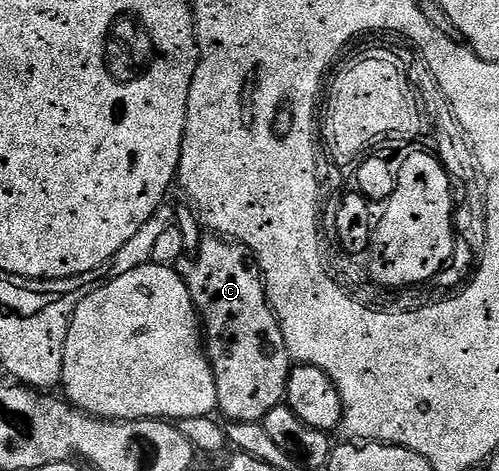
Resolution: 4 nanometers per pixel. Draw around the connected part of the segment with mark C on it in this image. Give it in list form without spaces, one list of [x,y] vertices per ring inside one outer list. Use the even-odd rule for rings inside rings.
[[[204,237],[201,238],[200,246],[195,248],[192,260],[188,263],[188,268],[183,268],[184,283],[188,286],[188,292],[192,298],[192,304],[195,305],[197,312],[202,316],[202,331],[206,336],[206,354],[209,363],[212,365],[212,371],[216,374],[216,406],[219,414],[224,414],[225,420],[233,423],[242,421],[261,422],[270,409],[281,406],[285,402],[288,393],[288,378],[294,366],[294,360],[286,349],[286,341],[282,337],[280,322],[276,320],[276,313],[272,309],[272,302],[268,300],[268,288],[264,285],[264,277],[261,268],[254,262],[254,256],[243,243],[233,241],[227,237]]]

